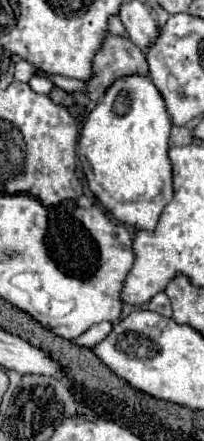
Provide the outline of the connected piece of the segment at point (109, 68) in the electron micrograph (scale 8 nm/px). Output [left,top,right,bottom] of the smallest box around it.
[86,33,148,101]

